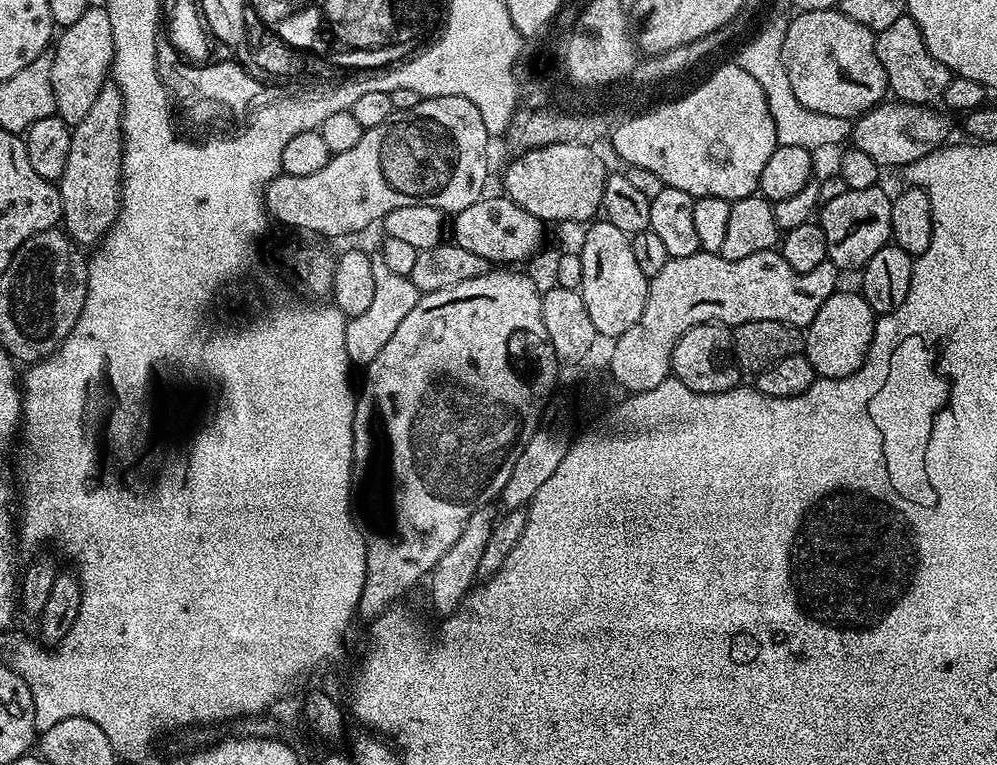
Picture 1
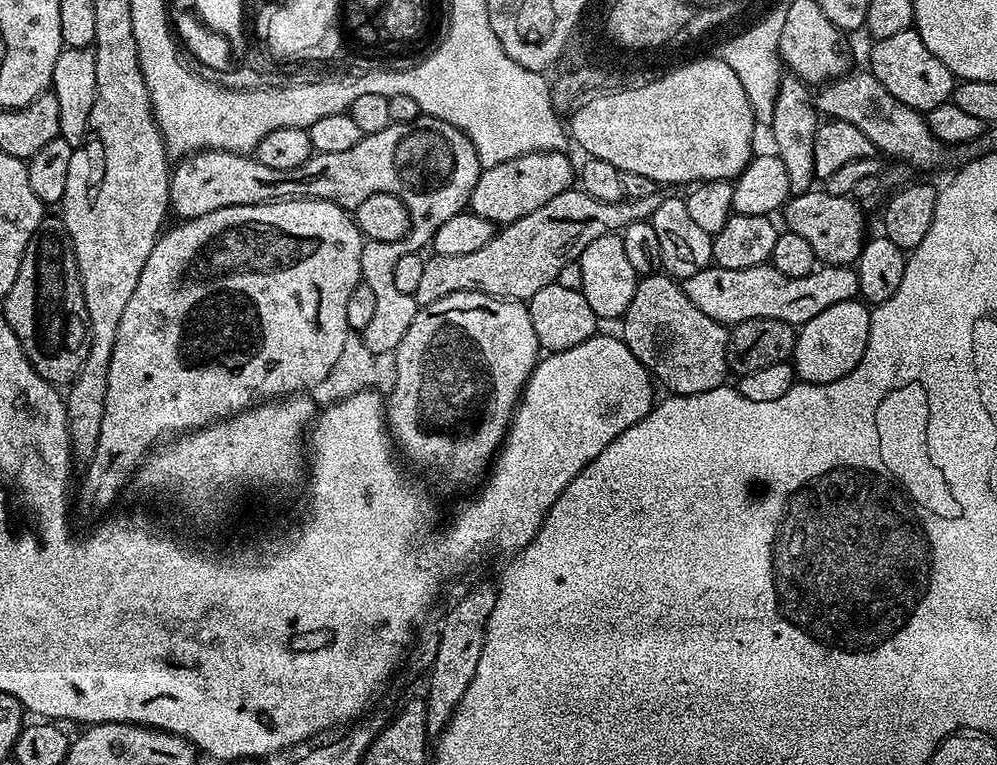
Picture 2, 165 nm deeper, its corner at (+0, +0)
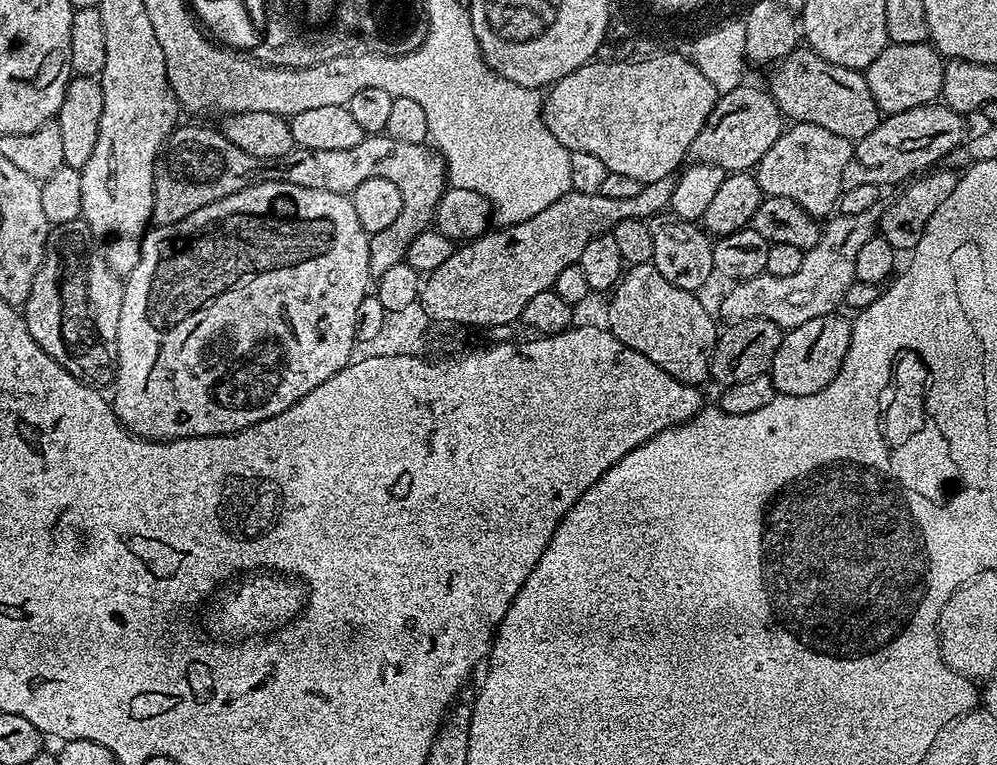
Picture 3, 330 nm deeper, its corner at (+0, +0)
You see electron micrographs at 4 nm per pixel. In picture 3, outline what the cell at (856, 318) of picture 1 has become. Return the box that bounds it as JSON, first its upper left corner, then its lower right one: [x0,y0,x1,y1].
[770,312,852,395]

